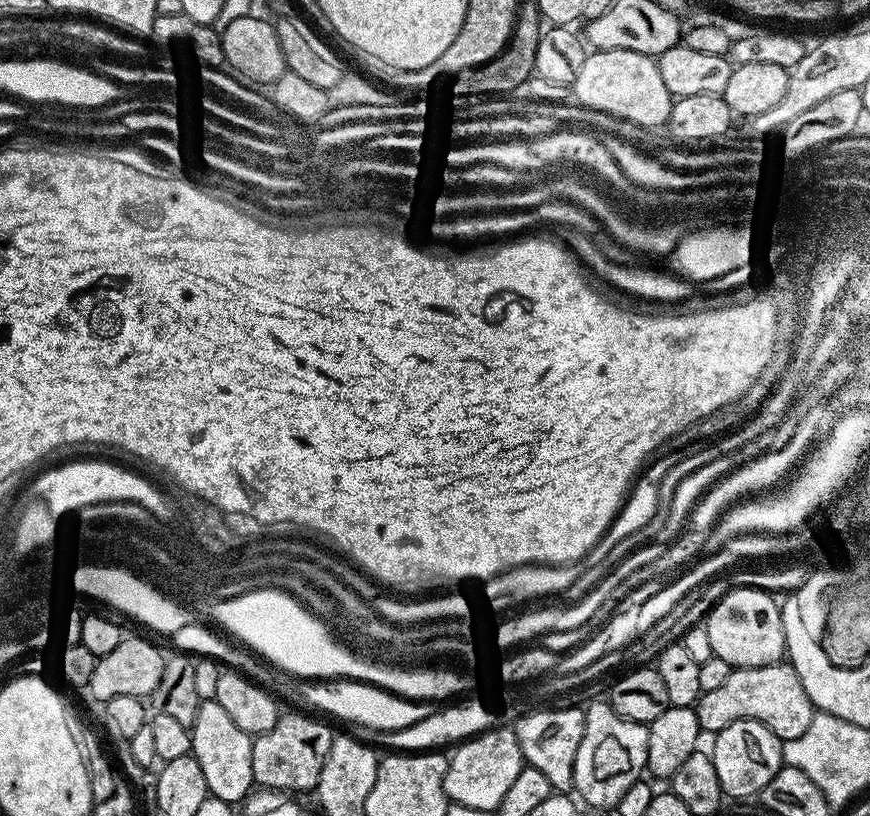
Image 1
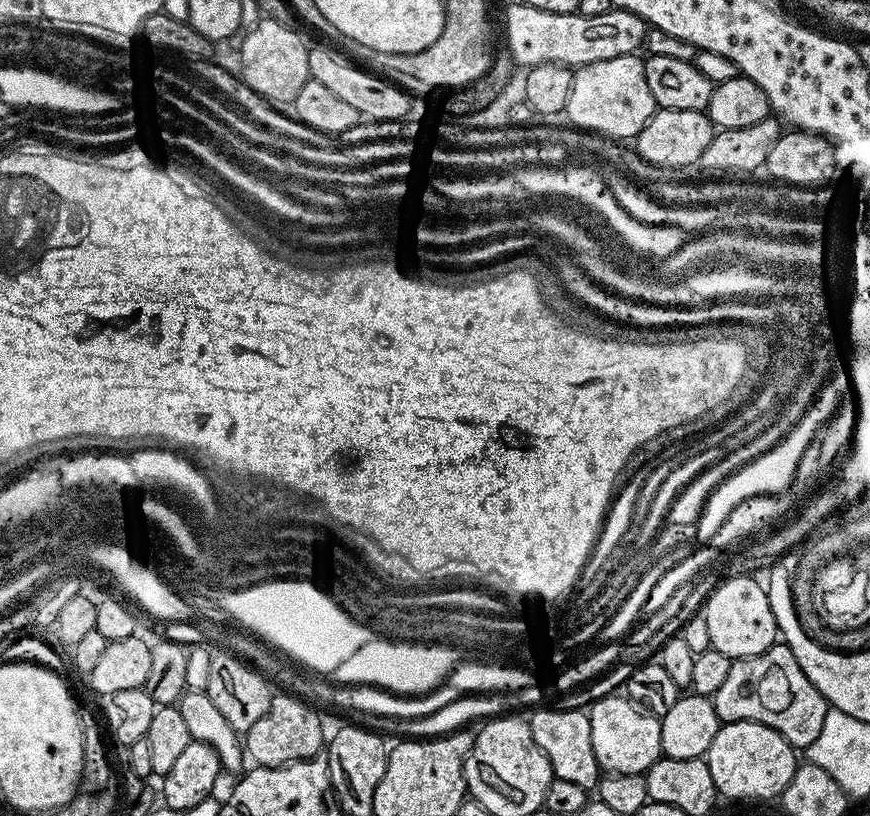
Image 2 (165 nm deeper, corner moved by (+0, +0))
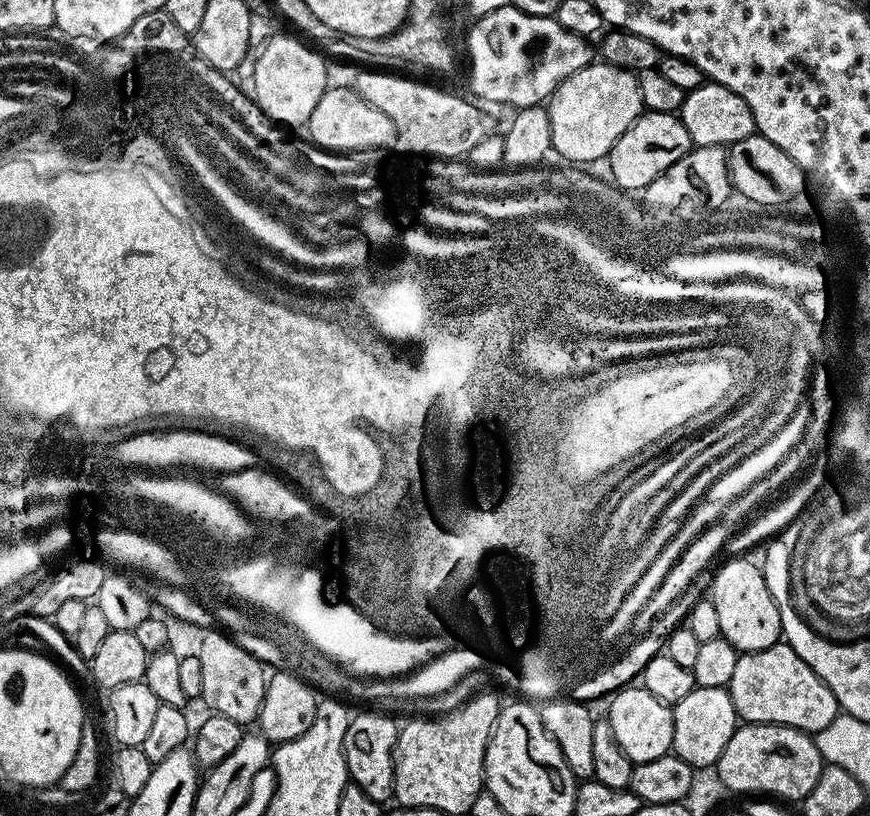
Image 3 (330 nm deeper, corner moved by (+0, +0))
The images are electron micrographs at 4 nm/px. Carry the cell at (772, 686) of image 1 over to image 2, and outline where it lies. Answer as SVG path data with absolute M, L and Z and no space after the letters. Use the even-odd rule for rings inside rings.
M777 642L771 648L766 649L762 654L757 656L743 656L740 660L733 660L730 666L729 676L723 680L722 687L711 696L712 705L718 714L718 718L725 724L733 724L734 722L758 722L762 726L774 729L778 734L782 734L782 738L786 738L789 744L793 746L806 746L810 742L814 742L814 738L818 738L818 733L822 731L822 722L826 722L826 714L830 711L830 705L824 699L823 694L816 689L814 682L810 682L810 678L806 678L806 674L802 670L802 666L798 666L798 658L794 658L794 654L789 650L787 643Z

